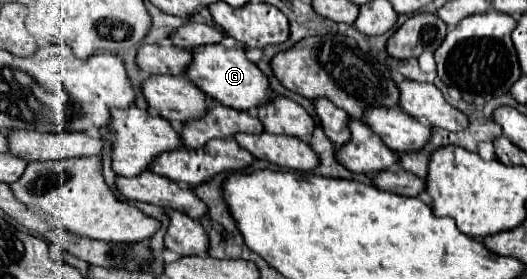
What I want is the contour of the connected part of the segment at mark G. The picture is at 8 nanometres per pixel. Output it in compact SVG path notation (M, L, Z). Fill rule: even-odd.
M221 44L201 46L193 50L193 62L187 68L187 76L215 102L235 110L253 110L265 106L273 98L269 78L247 58L243 48L225 48Z

